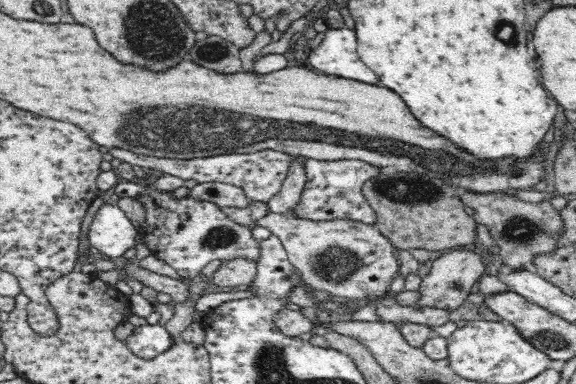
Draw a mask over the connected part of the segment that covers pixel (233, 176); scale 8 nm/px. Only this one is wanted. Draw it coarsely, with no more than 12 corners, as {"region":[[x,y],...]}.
{"region":[[111,147],[113,158],[241,187],[248,199],[277,193],[294,162],[275,151],[172,160]]}

